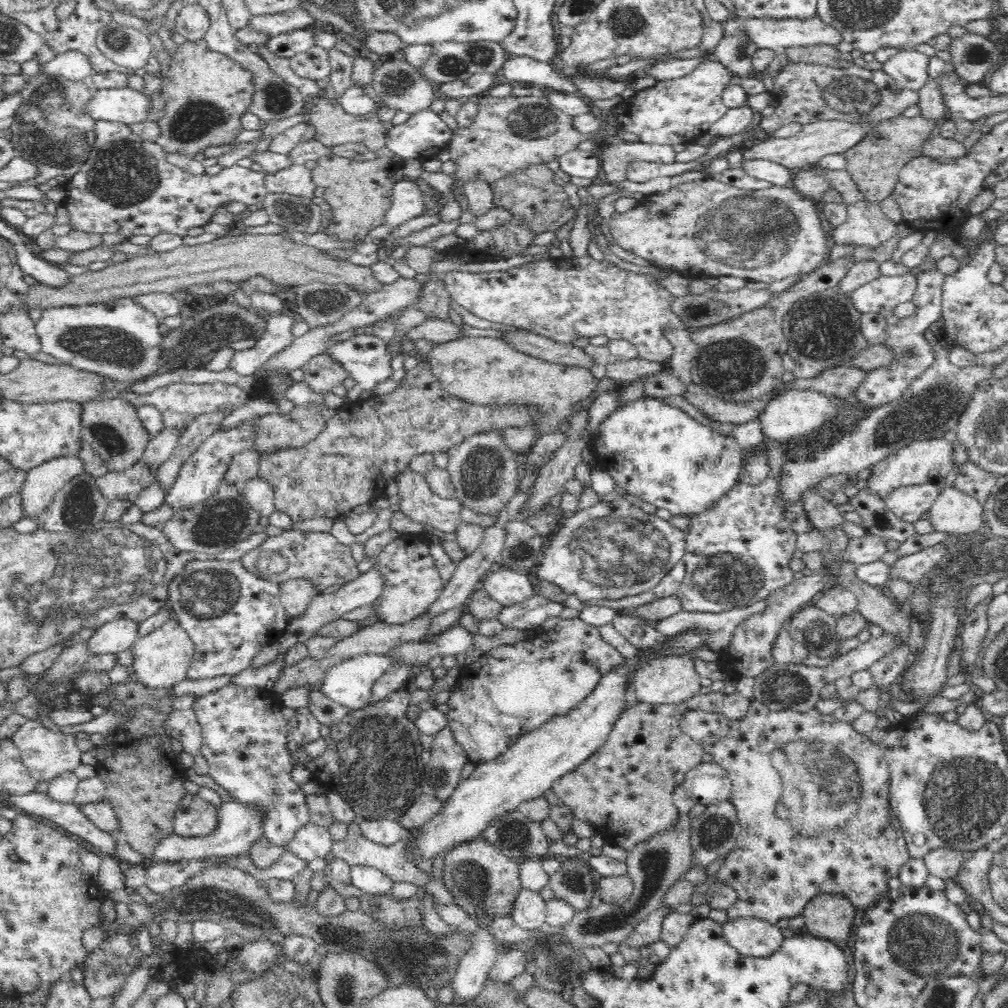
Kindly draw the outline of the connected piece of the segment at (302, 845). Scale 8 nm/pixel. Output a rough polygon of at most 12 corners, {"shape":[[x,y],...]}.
{"shape":[[309,822],[285,849],[310,862],[330,852],[327,827]]}

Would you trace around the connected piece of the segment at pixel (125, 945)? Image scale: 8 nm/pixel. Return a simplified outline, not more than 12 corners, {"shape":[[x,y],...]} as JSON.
{"shape":[[129,933],[84,959],[92,998],[119,996],[144,952]]}

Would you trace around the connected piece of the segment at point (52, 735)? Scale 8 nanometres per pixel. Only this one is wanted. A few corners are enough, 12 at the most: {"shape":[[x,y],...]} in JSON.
{"shape":[[39,719],[10,740],[38,782],[82,763],[76,736]]}

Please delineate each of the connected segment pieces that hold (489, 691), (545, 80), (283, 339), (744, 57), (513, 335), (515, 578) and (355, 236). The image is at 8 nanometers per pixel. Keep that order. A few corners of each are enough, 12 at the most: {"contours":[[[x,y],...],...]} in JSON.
{"contours":[[[580,617],[461,668],[448,726],[499,757],[629,657]],[[508,57],[506,82],[522,82],[537,91],[572,93],[585,99],[571,78],[547,62]],[[271,314],[268,331],[248,350],[235,351],[228,368],[254,375],[290,346],[298,322]],[[730,15],[710,55],[738,78],[753,76],[759,49],[746,19]],[[532,331],[502,332],[519,351],[586,369],[596,360],[572,343]],[[495,567],[478,587],[503,606],[534,594],[528,575]],[[386,146],[374,160],[321,156],[311,170],[332,224],[356,243],[384,220],[408,179]]]}

